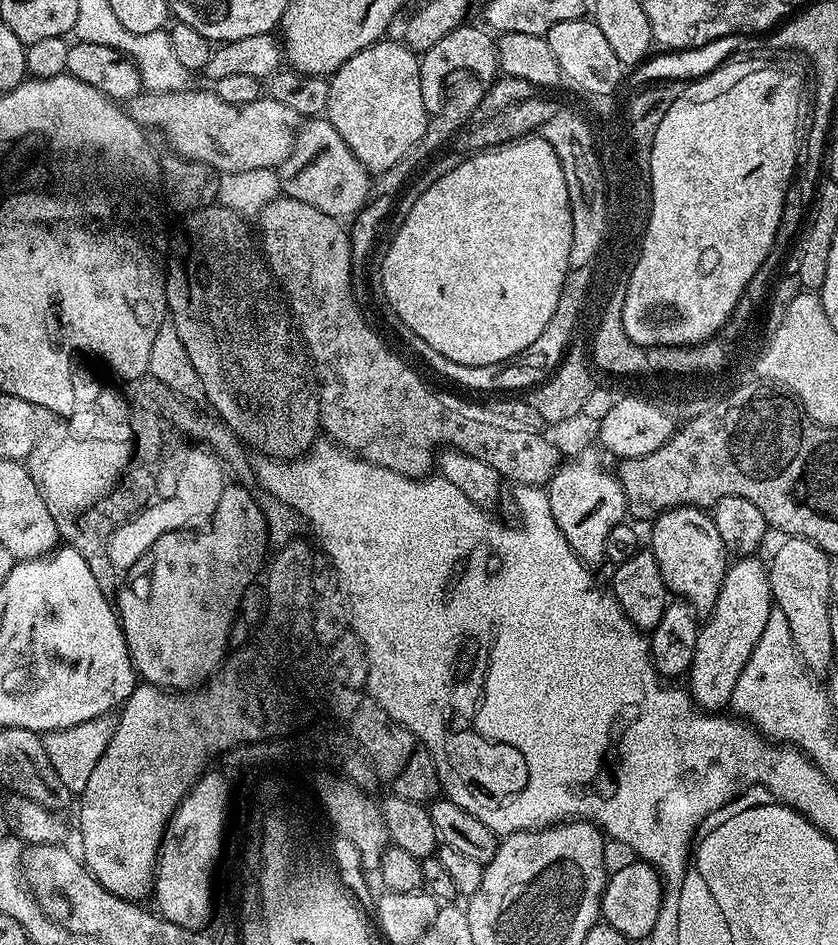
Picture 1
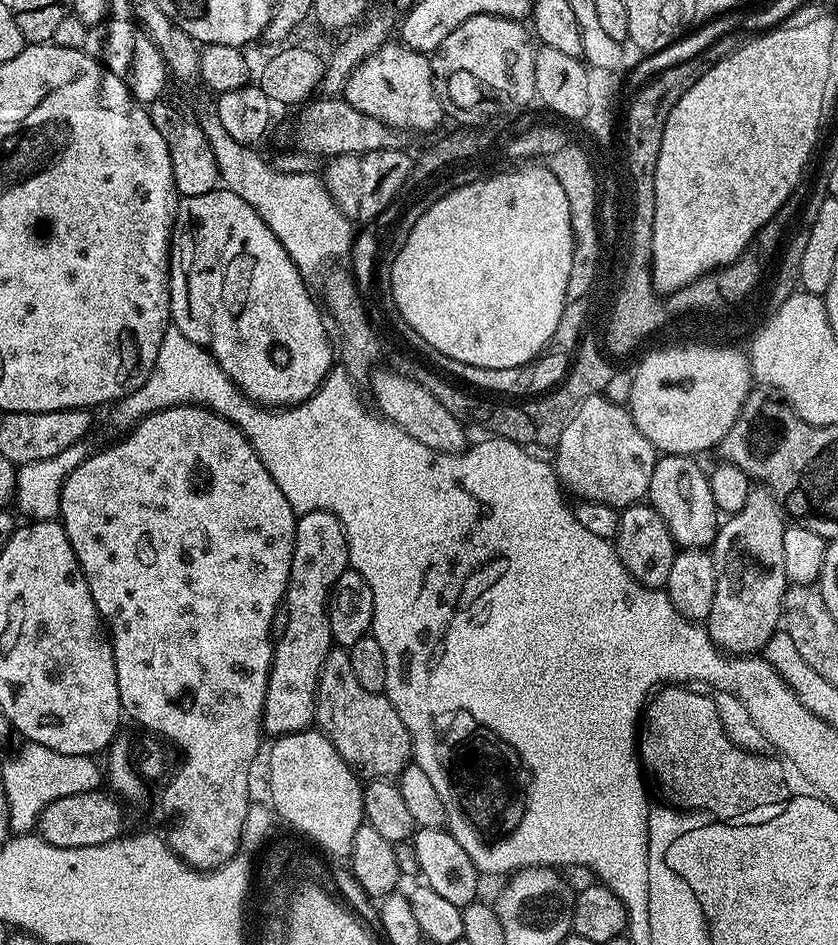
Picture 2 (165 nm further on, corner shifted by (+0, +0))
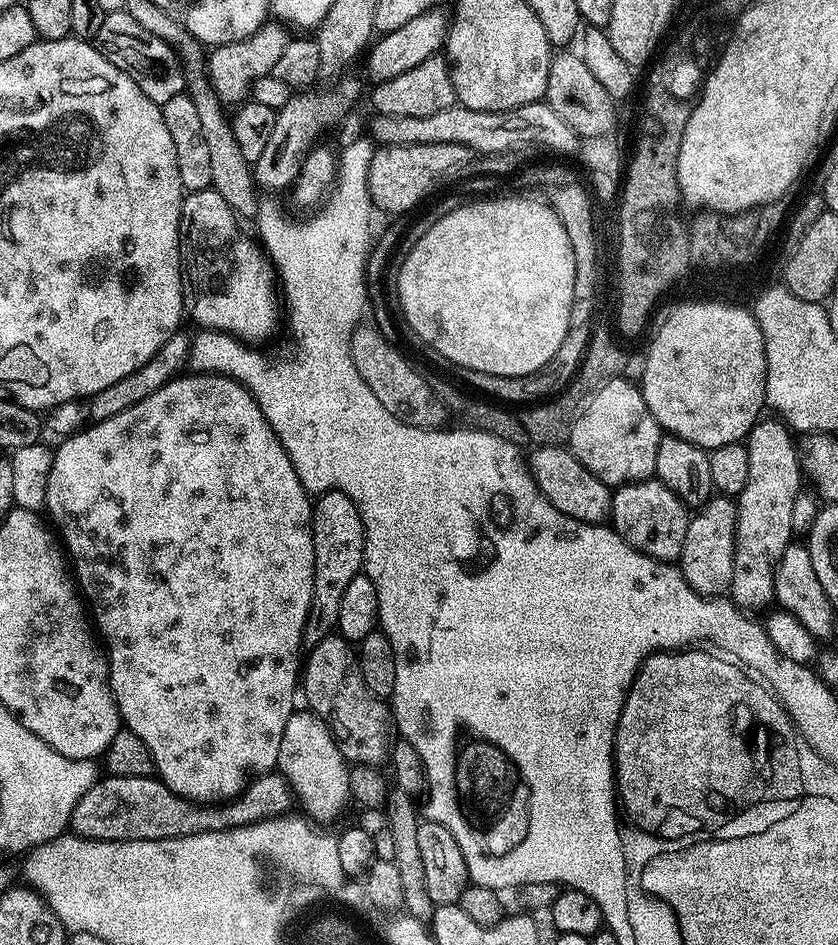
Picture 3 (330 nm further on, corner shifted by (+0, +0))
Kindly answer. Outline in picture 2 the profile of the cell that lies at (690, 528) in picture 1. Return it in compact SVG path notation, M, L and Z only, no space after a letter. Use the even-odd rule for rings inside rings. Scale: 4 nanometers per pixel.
M661 455L654 466L654 474L650 474L646 500L654 511L662 514L677 546L708 550L716 541L718 513L714 494L710 494L708 472L700 469L696 462L690 456Z

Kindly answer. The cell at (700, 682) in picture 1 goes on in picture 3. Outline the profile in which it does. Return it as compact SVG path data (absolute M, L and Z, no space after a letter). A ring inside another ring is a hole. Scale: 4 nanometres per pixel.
M761 418L756 421L756 424L751 428L746 437L748 445L748 453L750 454L750 474L746 478L746 486L740 491L738 497L738 507L736 509L736 553L734 554L734 574L732 575L732 586L730 589L730 599L738 608L745 610L752 610L751 608L767 609L773 603L774 597L772 591L774 590L774 570L776 569L776 560L782 554L782 550L786 550L786 546L793 543L794 529L792 527L792 515L794 514L794 498L798 498L798 494L802 490L800 484L800 476L802 480L802 456L798 451L798 444L796 448L797 437L794 435L791 428L779 418Z

